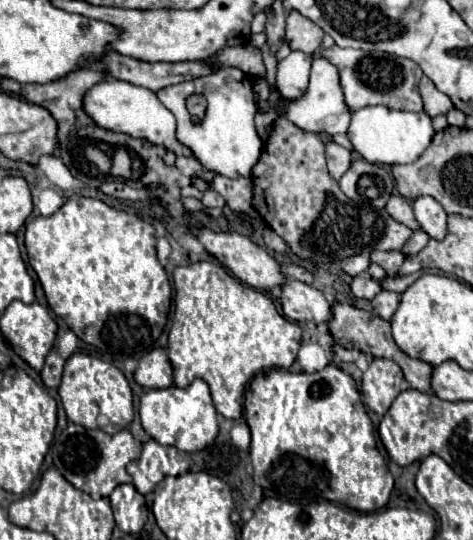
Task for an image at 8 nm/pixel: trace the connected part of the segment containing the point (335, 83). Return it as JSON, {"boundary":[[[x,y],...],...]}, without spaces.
{"boundary":[[[315,56],[311,64],[311,80],[309,80],[309,88],[305,96],[301,100],[289,100],[287,112],[283,116],[307,132],[329,132],[331,136],[345,132],[349,126],[351,114],[345,104],[337,66],[331,64],[325,56]]]}

